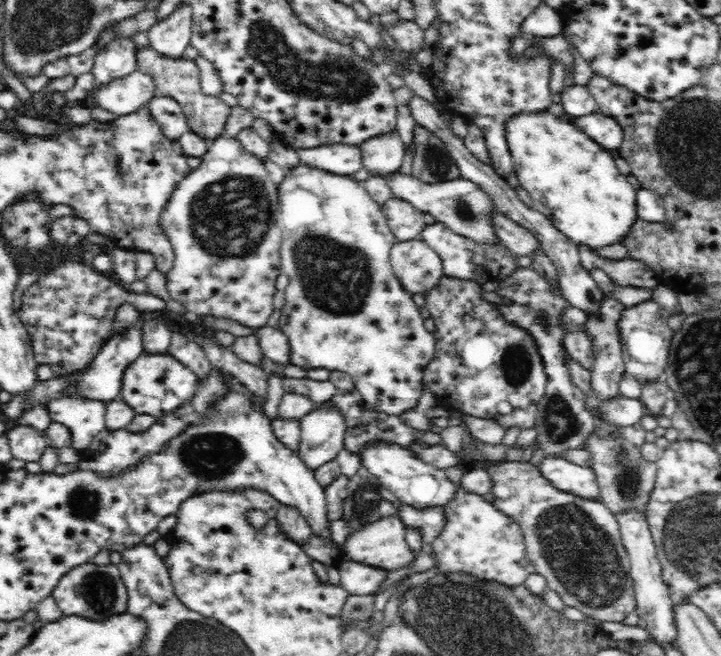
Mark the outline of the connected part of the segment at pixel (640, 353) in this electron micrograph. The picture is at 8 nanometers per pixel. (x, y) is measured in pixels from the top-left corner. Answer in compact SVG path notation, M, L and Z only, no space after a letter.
M647 298L628 306L620 318L625 372L632 374L642 385L663 379L663 370L667 363L669 346L672 340L672 328L668 325L669 309L655 298Z

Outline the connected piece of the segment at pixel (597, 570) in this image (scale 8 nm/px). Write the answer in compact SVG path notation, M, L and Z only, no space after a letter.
M503 461L488 471L494 479L494 503L520 521L528 555L535 563L536 573L546 579L547 589L556 591L567 606L582 611L599 624L620 622L629 613L634 613L637 601L629 572L630 556L623 544L618 516L600 497L585 497L554 488L530 462Z

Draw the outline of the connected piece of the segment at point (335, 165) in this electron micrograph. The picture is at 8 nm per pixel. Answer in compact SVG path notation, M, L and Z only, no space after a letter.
M336 142L306 150L299 150L300 160L316 167L330 169L343 175L352 175L363 167L364 151L361 144Z

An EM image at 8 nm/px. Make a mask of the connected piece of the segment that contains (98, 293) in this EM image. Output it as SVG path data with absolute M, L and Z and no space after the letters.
M66 261L40 274L38 280L25 290L19 310L20 319L27 324L37 364L52 366L56 376L74 368L86 368L99 346L113 332L114 314L122 301L132 301L138 311L165 311L163 299L152 293L128 292L125 285L114 274L98 272L82 262Z

